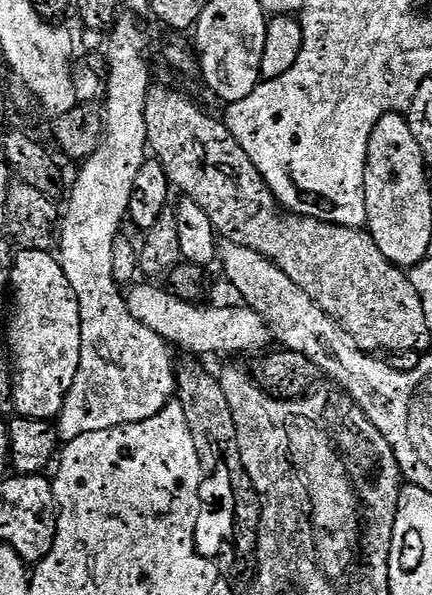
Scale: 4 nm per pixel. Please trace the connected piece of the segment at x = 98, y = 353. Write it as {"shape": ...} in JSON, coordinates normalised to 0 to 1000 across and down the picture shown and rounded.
{"shape":[[[289,27],[275,29],[271,35],[266,35],[259,49],[252,52],[250,62],[255,62],[255,72],[248,74],[245,79],[241,79],[241,89],[245,92],[245,114],[248,119],[241,126],[241,171],[245,165],[245,178],[241,176],[241,217],[236,220],[236,240],[227,244],[222,249],[218,259],[213,264],[197,267],[188,274],[185,284],[190,287],[181,292],[181,301],[171,306],[171,314],[160,314],[157,319],[157,331],[150,334],[153,339],[153,353],[148,346],[148,358],[141,361],[139,366],[139,398],[134,402],[134,410],[130,415],[132,427],[130,432],[137,437],[137,440],[144,442],[144,450],[148,462],[157,467],[157,476],[167,481],[167,489],[176,494],[176,503],[183,506],[185,514],[185,612],[183,618],[176,624],[174,639],[167,642],[164,652],[157,654],[157,659],[153,662],[153,671],[146,676],[146,684],[139,686],[137,696],[130,701],[130,721],[134,726],[134,734],[141,738],[146,745],[164,743],[167,739],[176,739],[176,733],[185,733],[188,729],[201,729],[204,726],[241,726],[250,719],[269,719],[271,716],[285,716],[287,713],[315,713],[324,706],[343,706],[352,699],[361,699],[377,689],[380,684],[384,684],[394,674],[405,667],[405,620],[407,620],[407,602],[400,602],[398,597],[394,597],[394,592],[398,592],[396,583],[373,568],[370,565],[361,565],[361,558],[352,558],[352,551],[333,551],[333,545],[324,545],[324,538],[306,538],[306,531],[296,524],[296,518],[292,516],[292,504],[289,499],[280,492],[264,494],[264,405],[273,400],[273,385],[282,380],[282,371],[289,375],[294,371],[296,361],[301,358],[301,338],[306,336],[306,323],[315,316],[315,296],[324,289],[324,282],[329,277],[343,271],[343,240],[338,235],[338,210],[333,208],[333,182],[338,180],[338,156],[347,153],[350,143],[352,143],[352,133],[347,133],[347,111],[343,106],[338,106],[338,57],[333,52],[329,52],[329,44],[324,39],[317,37],[310,30],[289,30]]]}

